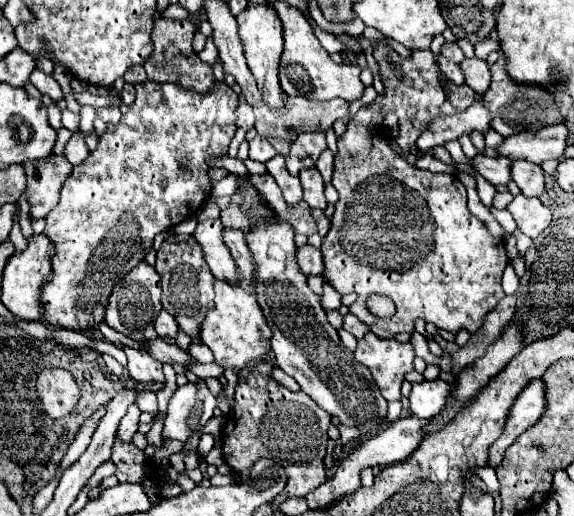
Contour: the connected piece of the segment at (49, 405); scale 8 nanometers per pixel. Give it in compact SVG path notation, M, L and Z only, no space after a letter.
M44 369L38 377L38 397L44 411L58 419L74 411L80 391L74 377L66 369Z

